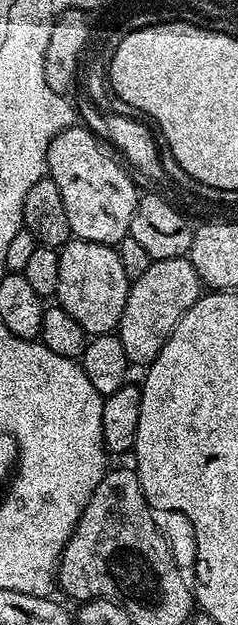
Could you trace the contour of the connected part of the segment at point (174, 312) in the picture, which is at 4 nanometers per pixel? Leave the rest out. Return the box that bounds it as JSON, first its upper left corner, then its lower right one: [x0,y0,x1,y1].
[117,257,201,367]

